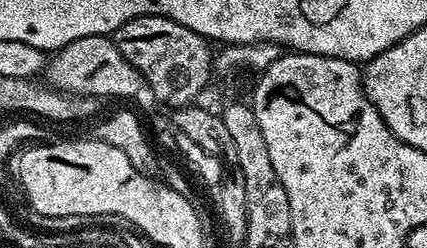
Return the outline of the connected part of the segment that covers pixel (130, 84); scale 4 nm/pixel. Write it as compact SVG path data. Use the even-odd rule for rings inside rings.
M105 34L84 36L62 47L49 59L44 78L53 89L63 90L66 94L83 94L99 100L134 98L141 90L144 90L142 73L131 62L124 60L113 37Z

